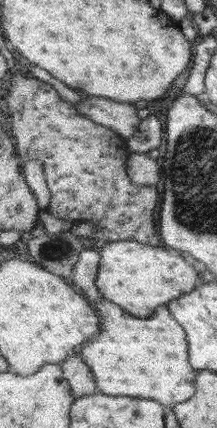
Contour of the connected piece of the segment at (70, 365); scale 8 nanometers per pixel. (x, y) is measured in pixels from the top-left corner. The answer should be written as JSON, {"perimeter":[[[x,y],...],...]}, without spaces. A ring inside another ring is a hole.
{"perimeter":[[[80,353],[69,356],[61,366],[66,381],[71,381],[69,385],[77,398],[100,392],[97,389],[93,371],[89,369],[89,365],[84,362]]]}

